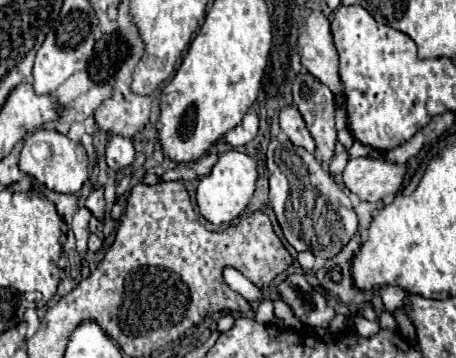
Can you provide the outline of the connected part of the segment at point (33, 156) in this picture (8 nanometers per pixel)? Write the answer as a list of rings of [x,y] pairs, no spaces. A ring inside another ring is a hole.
[[[38,129],[24,141],[24,147],[20,153],[20,169],[26,175],[34,177],[36,181],[44,183],[52,191],[78,193],[82,185],[88,181],[88,155],[80,143],[72,143],[66,135]]]

